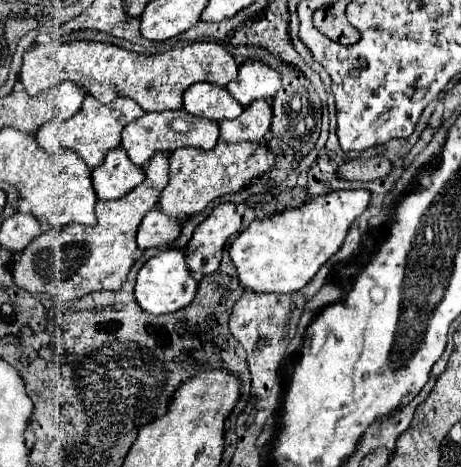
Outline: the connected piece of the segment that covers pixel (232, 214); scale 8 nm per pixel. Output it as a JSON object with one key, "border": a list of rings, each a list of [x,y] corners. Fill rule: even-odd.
{"border":[[[223,202],[195,228],[195,234],[185,248],[187,266],[197,274],[211,274],[219,268],[221,252],[227,238],[241,230],[241,216],[233,202]]]}

